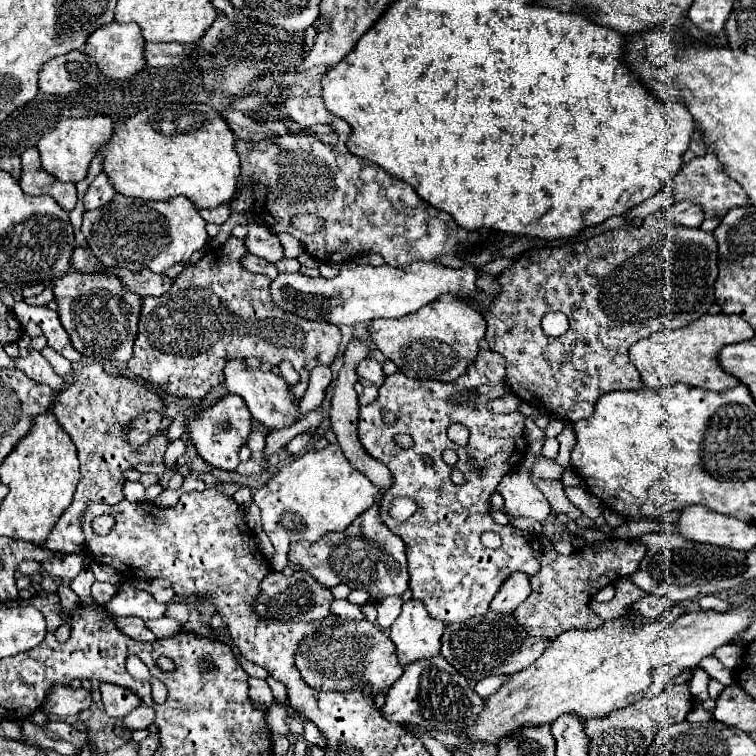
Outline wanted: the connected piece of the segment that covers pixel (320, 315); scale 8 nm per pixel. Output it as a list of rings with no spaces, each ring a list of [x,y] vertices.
[[[345,262],[341,272],[333,278],[311,278],[303,274],[279,274],[271,286],[271,300],[277,308],[293,312],[301,318],[315,322],[329,322],[335,326],[341,324],[359,324],[371,322],[375,318],[401,318],[405,314],[417,312],[421,306],[433,302],[439,294],[451,292],[461,296],[471,296],[477,288],[475,282],[479,278],[479,270],[465,266],[461,270],[445,268],[441,264],[411,264],[409,268],[391,268],[383,266],[357,266],[353,262]]]

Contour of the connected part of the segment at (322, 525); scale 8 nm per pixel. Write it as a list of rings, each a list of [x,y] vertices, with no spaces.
[[[329,444],[323,450],[309,450],[291,464],[283,466],[263,488],[253,494],[253,504],[261,510],[263,530],[275,546],[275,556],[271,558],[273,570],[281,572],[285,568],[291,542],[315,542],[327,532],[347,528],[375,502],[377,490],[379,488],[375,488],[367,476],[351,468],[337,444]]]

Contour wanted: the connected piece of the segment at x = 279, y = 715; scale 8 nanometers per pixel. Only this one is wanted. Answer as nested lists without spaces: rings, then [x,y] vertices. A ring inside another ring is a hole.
[[[273,704],[273,710],[267,714],[267,724],[269,724],[269,730],[273,728],[273,734],[283,734],[283,736],[289,736],[289,728],[285,724],[285,716],[287,716],[289,708],[281,706],[281,704]]]

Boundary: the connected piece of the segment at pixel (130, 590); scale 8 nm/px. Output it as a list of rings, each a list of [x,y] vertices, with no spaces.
[[[125,580],[119,584],[117,594],[105,604],[105,610],[111,616],[137,616],[153,620],[165,614],[165,604],[159,604],[149,592],[137,588],[137,580]]]

